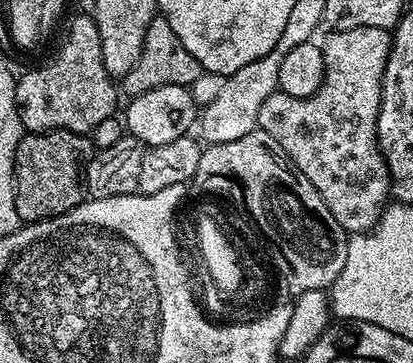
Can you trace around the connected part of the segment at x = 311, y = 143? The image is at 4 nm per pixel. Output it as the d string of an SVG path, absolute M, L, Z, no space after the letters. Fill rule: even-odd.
M348 28L347 30L333 31L327 33L327 35L326 42L321 43L322 55L324 56L324 80L320 84L320 88L315 94L307 98L288 96L281 92L275 92L272 96L268 96L268 100L264 100L264 105L260 107L258 129L264 131L268 136L272 136L272 140L276 144L280 144L282 152L288 156L290 163L306 177L308 184L312 184L312 188L316 188L316 192L320 192L320 200L324 200L324 204L328 204L328 212L332 212L332 216L336 216L336 224L340 224L347 235L364 234L367 230L372 230L374 225L378 223L378 217L386 209L388 199L392 194L390 173L386 167L386 161L382 159L382 153L378 150L378 137L376 136L376 120L378 119L378 109L380 108L380 88L382 87L386 61L390 55L392 34L390 30L385 30L384 28Z

